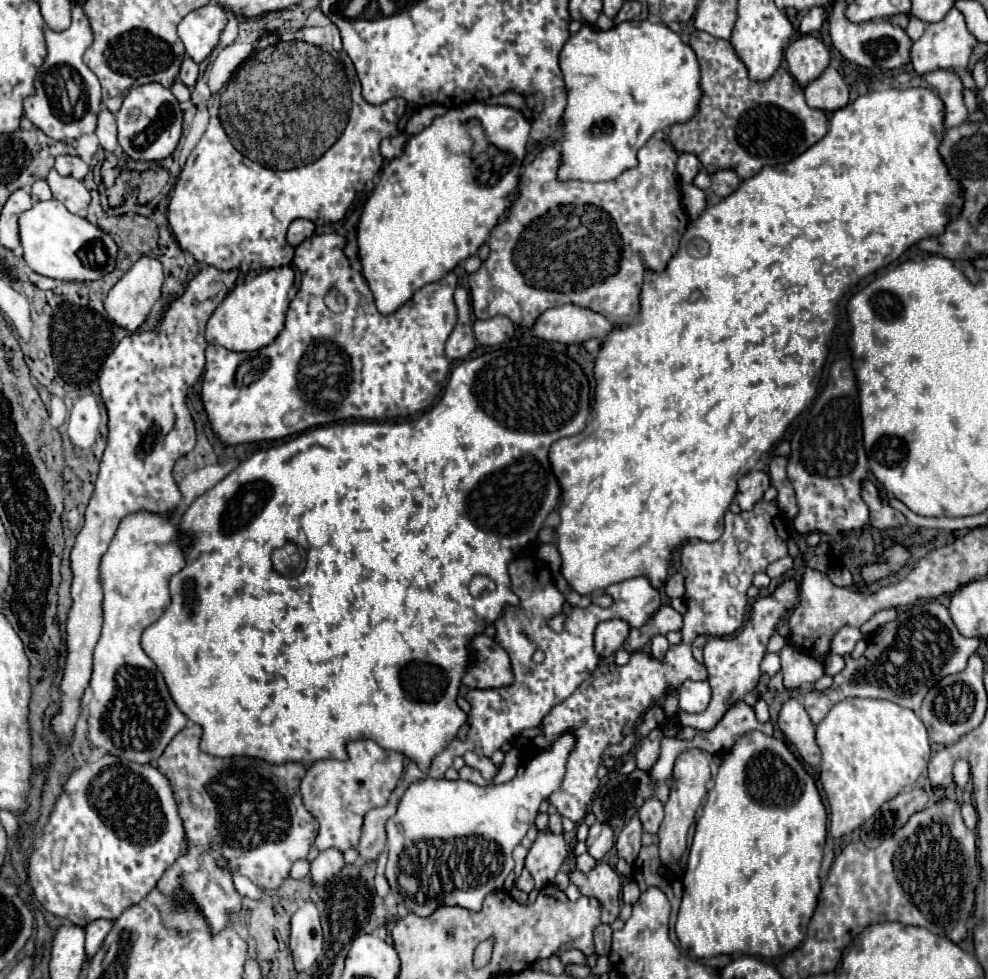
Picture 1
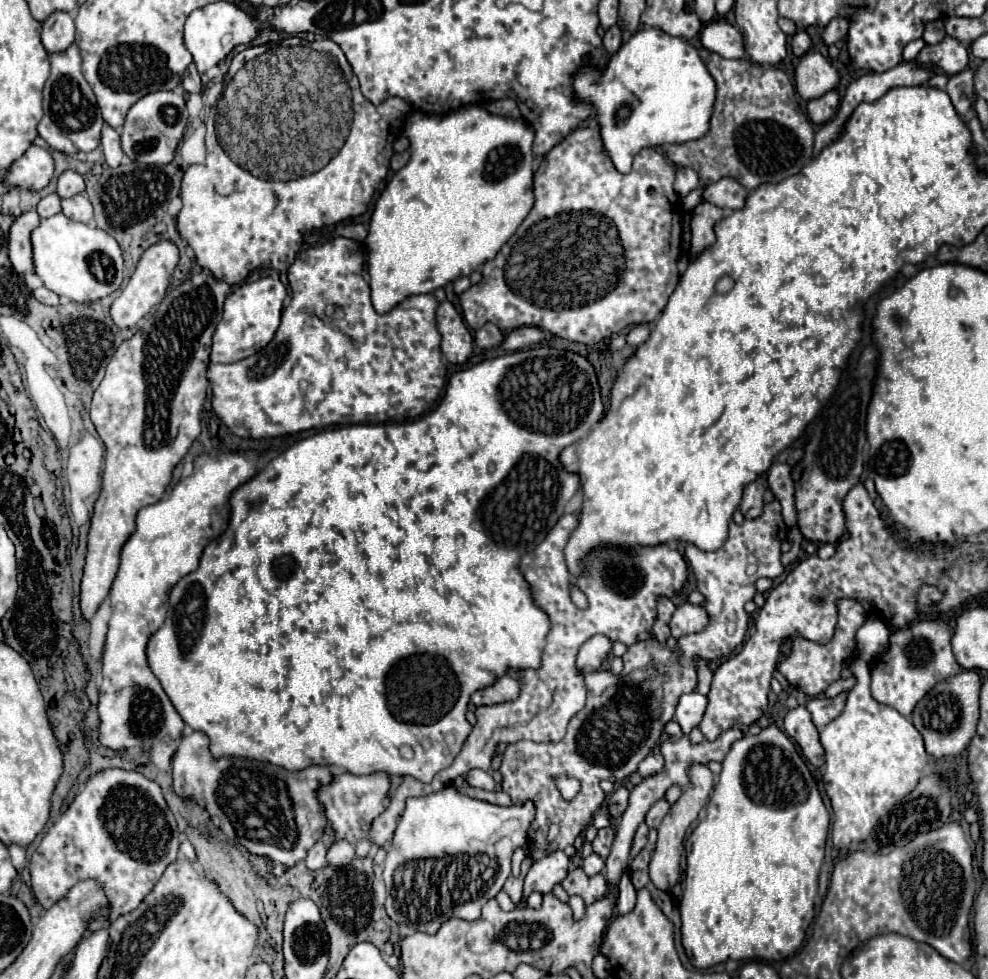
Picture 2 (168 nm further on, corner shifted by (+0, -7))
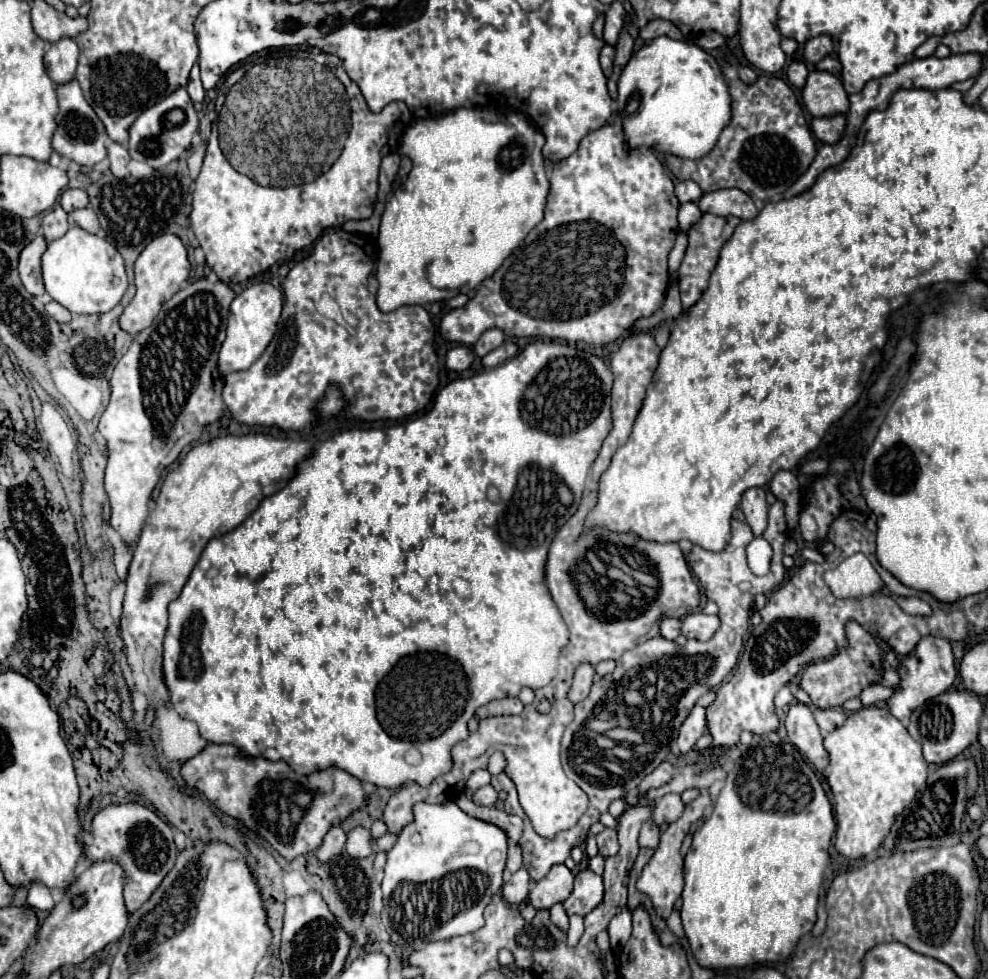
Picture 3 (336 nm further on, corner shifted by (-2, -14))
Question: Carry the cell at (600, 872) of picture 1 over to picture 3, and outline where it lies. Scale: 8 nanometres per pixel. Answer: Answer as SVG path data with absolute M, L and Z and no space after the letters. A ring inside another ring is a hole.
M585 869L575 875L575 887L573 893L565 899L567 913L579 913L587 915L591 913L599 903L603 901L603 879L601 875Z

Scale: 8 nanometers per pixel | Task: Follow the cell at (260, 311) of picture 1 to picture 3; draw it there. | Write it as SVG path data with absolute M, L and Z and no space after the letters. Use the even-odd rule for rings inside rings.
M271 283L251 285L233 299L231 309L229 309L229 319L227 319L227 337L221 345L219 361L217 361L221 375L249 369L253 361L259 359L259 355L267 349L269 341L273 339L277 331L281 307L283 307L283 295Z

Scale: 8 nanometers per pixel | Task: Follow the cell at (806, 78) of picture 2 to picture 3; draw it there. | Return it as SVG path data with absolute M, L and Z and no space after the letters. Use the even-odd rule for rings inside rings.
M811 71L803 87L803 103L813 117L849 111L849 99L841 81L827 71Z

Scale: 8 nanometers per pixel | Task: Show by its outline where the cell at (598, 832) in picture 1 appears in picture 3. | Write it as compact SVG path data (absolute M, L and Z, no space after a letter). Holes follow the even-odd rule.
M603 829L597 835L597 845L599 845L599 855L601 857L611 857L619 851L619 843L617 843L617 831L615 829Z

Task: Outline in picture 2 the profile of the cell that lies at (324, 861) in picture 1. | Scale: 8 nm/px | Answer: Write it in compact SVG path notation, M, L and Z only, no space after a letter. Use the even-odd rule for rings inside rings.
M337 840L331 848L329 848L329 864L333 866L341 866L341 864L349 864L349 860L355 858L355 846L347 840Z

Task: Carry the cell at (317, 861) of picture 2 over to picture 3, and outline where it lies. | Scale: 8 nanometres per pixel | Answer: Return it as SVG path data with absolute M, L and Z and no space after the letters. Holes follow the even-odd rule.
M341 827L329 829L329 833L325 835L321 847L317 847L317 851L315 851L317 861L319 861L319 863L327 863L327 861L331 861L335 855L339 855L339 853L343 851L343 847L345 847L345 839L347 839L347 835L343 833Z

